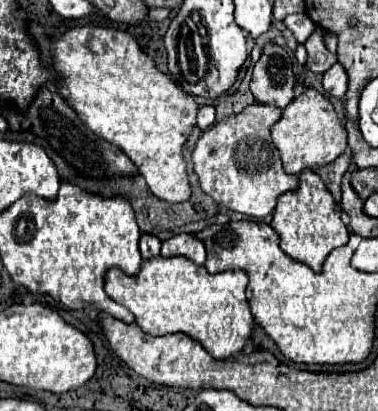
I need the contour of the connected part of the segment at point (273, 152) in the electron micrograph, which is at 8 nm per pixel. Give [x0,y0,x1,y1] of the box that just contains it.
[192,104,298,220]

